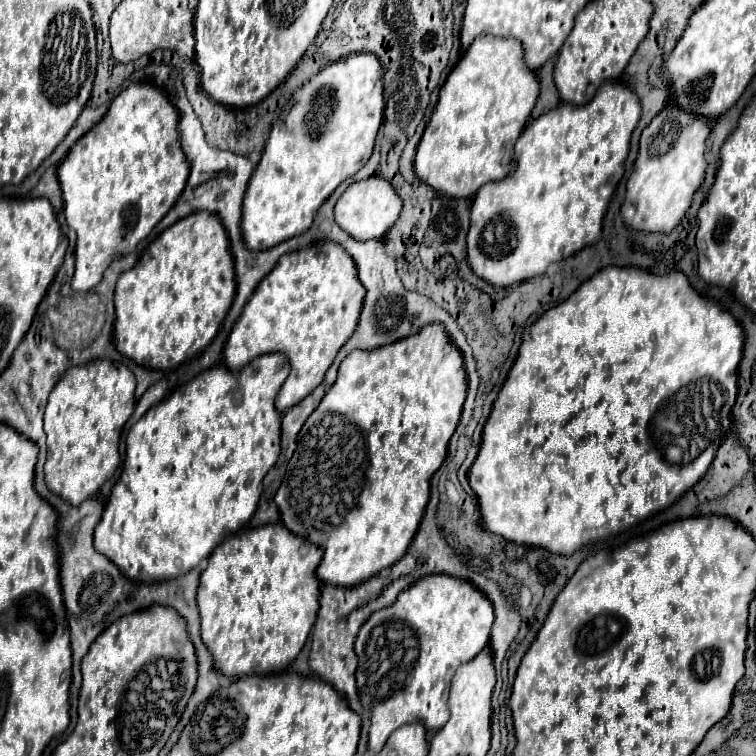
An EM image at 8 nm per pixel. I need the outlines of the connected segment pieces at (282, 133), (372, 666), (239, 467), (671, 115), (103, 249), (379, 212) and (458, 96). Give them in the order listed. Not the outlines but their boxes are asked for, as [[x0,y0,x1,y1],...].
[[240,53,384,251],[356,575,492,753],[94,353,288,583],[620,107,710,233],[58,83,190,291],[334,175,402,239],[414,35,540,199]]

